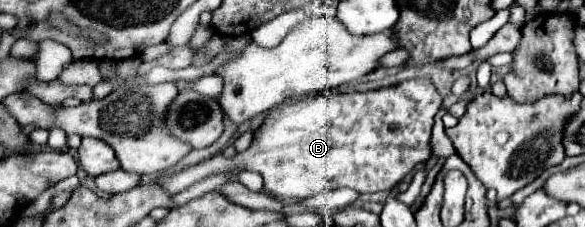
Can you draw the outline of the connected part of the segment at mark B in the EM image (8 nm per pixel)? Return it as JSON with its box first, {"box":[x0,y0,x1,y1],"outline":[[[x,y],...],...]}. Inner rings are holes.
{"box":[158,80,442,200],"outline":[[[408,80],[408,82],[402,82],[400,86],[382,88],[382,90],[364,92],[364,94],[306,96],[296,102],[288,102],[278,108],[272,108],[266,114],[266,120],[262,122],[262,126],[254,132],[252,146],[246,152],[236,154],[234,158],[224,158],[222,154],[212,156],[200,164],[194,164],[182,172],[176,172],[164,178],[158,184],[166,188],[168,194],[178,194],[186,190],[190,184],[210,174],[228,172],[236,166],[244,166],[252,172],[262,174],[264,190],[268,194],[282,196],[282,198],[306,200],[306,198],[312,198],[336,188],[354,188],[358,192],[390,190],[416,164],[426,162],[432,156],[430,136],[432,136],[434,116],[438,114],[440,104],[442,104],[442,98],[430,80]]]}

